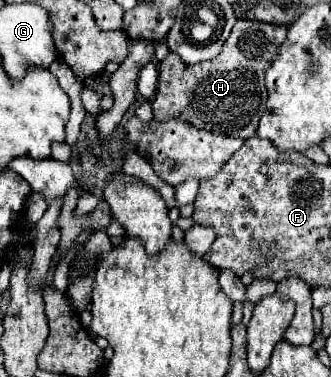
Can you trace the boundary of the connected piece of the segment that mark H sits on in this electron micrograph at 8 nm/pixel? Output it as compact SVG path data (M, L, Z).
M239 19L215 61L187 65L177 53L169 53L159 63L161 77L151 103L155 121L169 121L171 117L177 117L197 129L239 139L253 137L257 121L265 113L267 91L263 75L275 61L285 37L287 27Z

